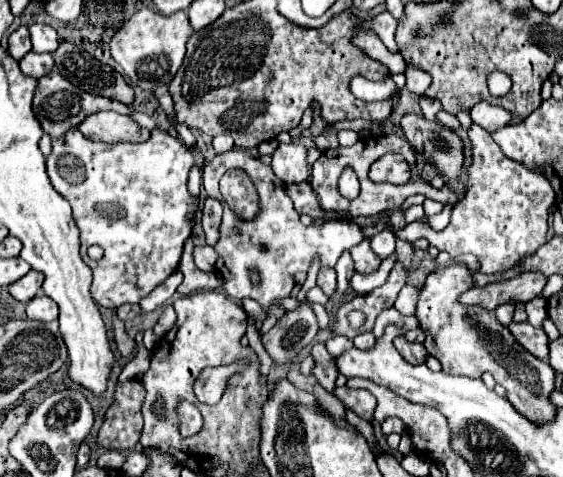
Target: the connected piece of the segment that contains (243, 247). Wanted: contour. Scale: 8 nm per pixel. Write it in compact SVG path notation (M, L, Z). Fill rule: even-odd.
M233 148L225 154L217 154L203 168L203 186L205 186L205 192L211 198L217 198L225 208L223 224L221 224L221 238L215 246L215 250L219 254L217 270L223 276L225 292L231 298L253 298L261 306L269 308L269 316L281 318L285 314L283 308L271 306L271 304L277 298L289 296L289 292L293 288L293 274L299 270L307 272L315 254L321 254L323 264L335 266L341 252L349 250L349 246L355 246L365 238L361 226L355 222L326 222L320 227L305 228L299 220L299 214L293 208L291 198L287 196L285 186L281 182L277 182L277 176L273 174L273 170L269 166L265 166L259 160L259 156L251 154L249 150ZM229 168L243 168L251 176L251 180L259 192L259 202L261 202L261 212L255 216L255 220L249 220L249 222L239 220L239 216L235 216L229 210L229 206L225 204L225 200L219 192L219 180ZM251 266L255 266L263 274L261 286L257 290L253 290L253 286L249 282Z

